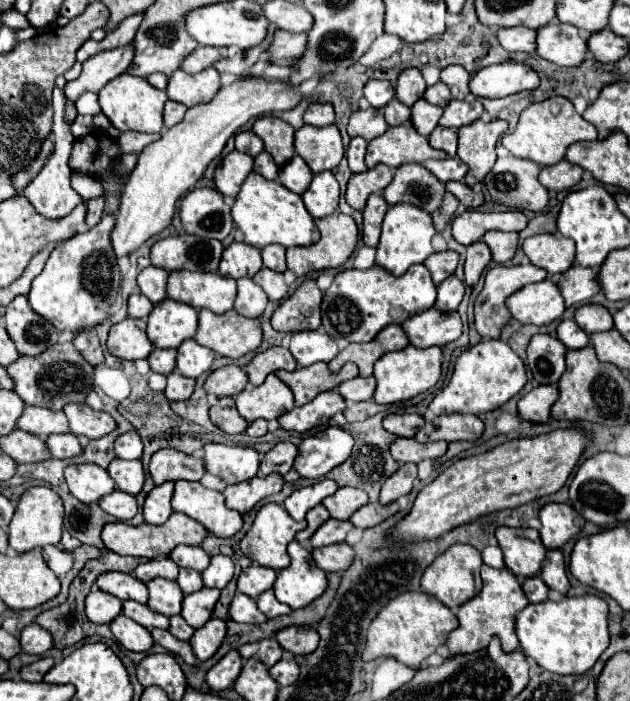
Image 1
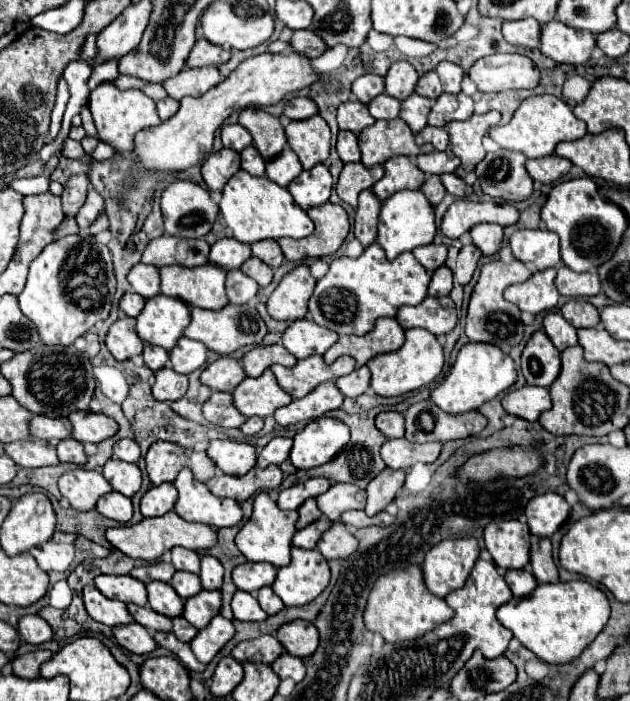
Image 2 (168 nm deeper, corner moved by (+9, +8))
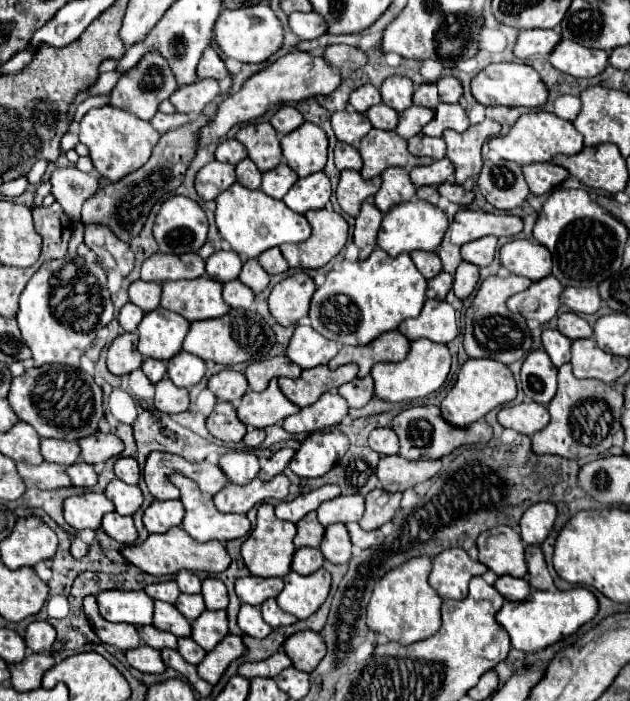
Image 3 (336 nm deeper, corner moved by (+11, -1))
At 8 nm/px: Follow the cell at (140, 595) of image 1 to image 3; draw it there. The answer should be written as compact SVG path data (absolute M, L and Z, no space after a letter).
M107 590L97 594L99 612L109 622L125 622L133 626L147 626L153 620L153 600L141 592Z

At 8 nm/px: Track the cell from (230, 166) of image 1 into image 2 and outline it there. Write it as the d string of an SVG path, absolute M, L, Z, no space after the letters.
M221 149L203 163L201 175L209 191L221 191L225 183L241 169L239 153L233 149Z

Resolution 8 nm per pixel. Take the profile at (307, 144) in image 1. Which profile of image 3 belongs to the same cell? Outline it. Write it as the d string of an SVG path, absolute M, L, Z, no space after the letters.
M303 122L297 130L281 138L281 148L283 148L283 158L297 172L297 176L309 176L313 172L323 170L327 164L327 134L317 124Z

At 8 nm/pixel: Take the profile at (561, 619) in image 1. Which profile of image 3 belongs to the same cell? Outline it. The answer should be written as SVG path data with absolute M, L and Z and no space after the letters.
M571 588L571 590L557 590L557 592L543 592L535 590L523 602L505 602L503 608L497 612L497 622L509 632L511 646L521 652L539 652L549 644L577 632L579 626L593 620L597 614L597 598L587 588Z

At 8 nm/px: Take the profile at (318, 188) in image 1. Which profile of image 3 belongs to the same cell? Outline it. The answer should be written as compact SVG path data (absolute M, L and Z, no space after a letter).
M323 172L309 174L305 178L299 178L293 188L283 196L283 202L299 214L305 214L307 210L323 208L331 198L331 182Z

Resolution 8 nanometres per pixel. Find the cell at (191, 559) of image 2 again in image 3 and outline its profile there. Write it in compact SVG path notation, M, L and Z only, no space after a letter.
M181 570L181 572L177 574L175 582L179 584L179 590L181 590L183 594L201 594L201 580L199 580L195 574L187 572L187 570Z

